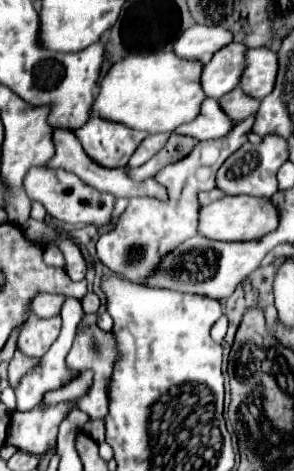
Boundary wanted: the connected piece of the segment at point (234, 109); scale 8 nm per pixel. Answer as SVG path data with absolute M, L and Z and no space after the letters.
M234 88L232 92L228 92L228 96L220 98L220 108L224 108L224 114L236 122L252 116L258 110L258 106L260 106L260 102L252 100L244 92L240 92L240 88Z

